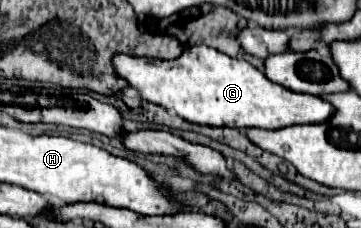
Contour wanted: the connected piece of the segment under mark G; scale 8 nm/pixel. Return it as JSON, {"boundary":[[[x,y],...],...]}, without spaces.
{"boundary":[[[208,46],[184,48],[176,60],[154,60],[120,54],[114,58],[118,76],[142,92],[142,98],[176,112],[180,118],[200,126],[264,128],[280,130],[294,124],[324,124],[334,116],[330,102],[320,96],[292,92],[270,82],[258,68],[242,58],[230,58]]]}

